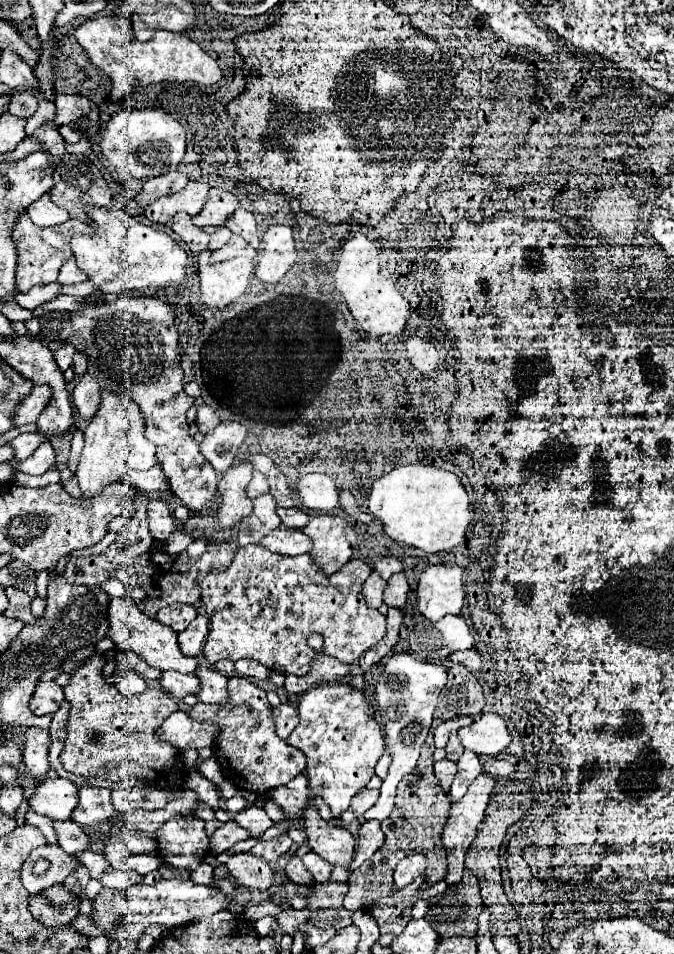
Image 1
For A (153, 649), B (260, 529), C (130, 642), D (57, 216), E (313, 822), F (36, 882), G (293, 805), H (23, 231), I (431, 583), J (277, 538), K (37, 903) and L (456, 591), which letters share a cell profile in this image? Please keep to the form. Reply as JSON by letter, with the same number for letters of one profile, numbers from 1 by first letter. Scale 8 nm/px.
{"A":1,"B":2,"C":1,"D":3,"E":4,"F":5,"G":6,"H":7,"I":8,"J":9,"K":10,"L":8}

